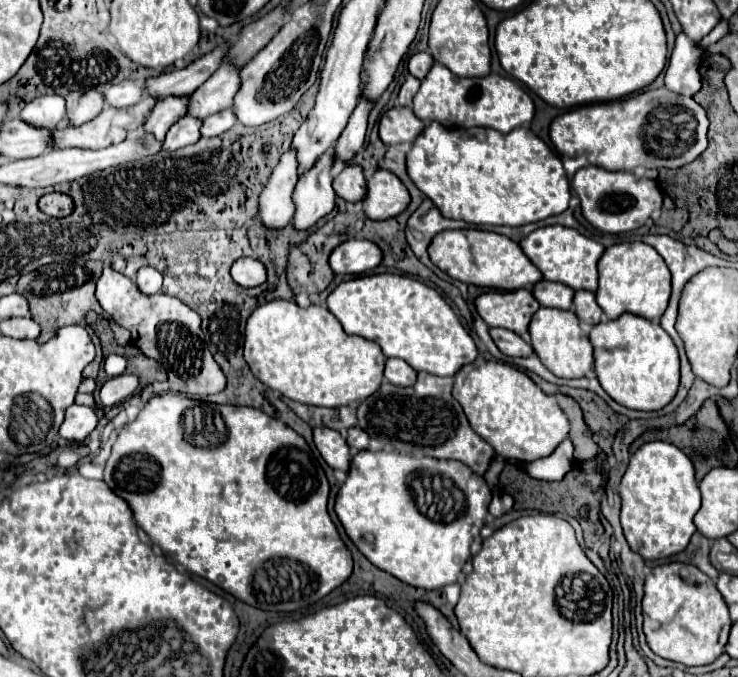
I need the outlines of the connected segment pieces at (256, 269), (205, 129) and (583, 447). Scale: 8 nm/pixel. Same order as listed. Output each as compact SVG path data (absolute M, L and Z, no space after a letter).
M242 257L232 265L232 277L242 287L258 287L266 281L266 267L256 257Z
M224 109L220 113L214 113L210 117L206 117L202 121L202 137L216 137L224 131L228 131L232 125L236 123L236 117L234 117L234 111L232 109Z
M560 393L556 395L556 399L558 399L558 405L562 407L562 411L570 419L570 439L574 443L574 459L580 463L592 459L598 453L598 445L594 443L592 433L590 433L584 417L582 417L580 405L572 397L560 395Z

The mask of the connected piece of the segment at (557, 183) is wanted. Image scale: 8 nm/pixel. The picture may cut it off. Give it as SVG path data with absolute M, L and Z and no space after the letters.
M430 123L414 141L414 147L406 157L406 165L410 179L426 197L432 199L444 217L462 219L474 225L520 227L566 211L570 201L570 183L560 155L554 155L552 149L528 127L512 129L506 135L494 129L476 127L474 137L462 137L462 133L444 129L440 123Z

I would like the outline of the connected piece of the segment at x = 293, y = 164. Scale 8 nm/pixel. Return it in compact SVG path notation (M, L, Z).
M286 151L280 157L280 163L274 167L274 173L266 181L264 191L260 193L258 217L266 229L276 231L292 221L294 215L292 191L296 183L298 183L296 153Z

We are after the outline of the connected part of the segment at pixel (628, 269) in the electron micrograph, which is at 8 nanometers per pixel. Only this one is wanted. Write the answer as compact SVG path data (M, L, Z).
M642 241L612 245L604 251L598 263L598 271L600 283L596 301L608 319L618 319L622 313L634 313L644 319L658 319L666 311L670 301L670 271L654 247Z

